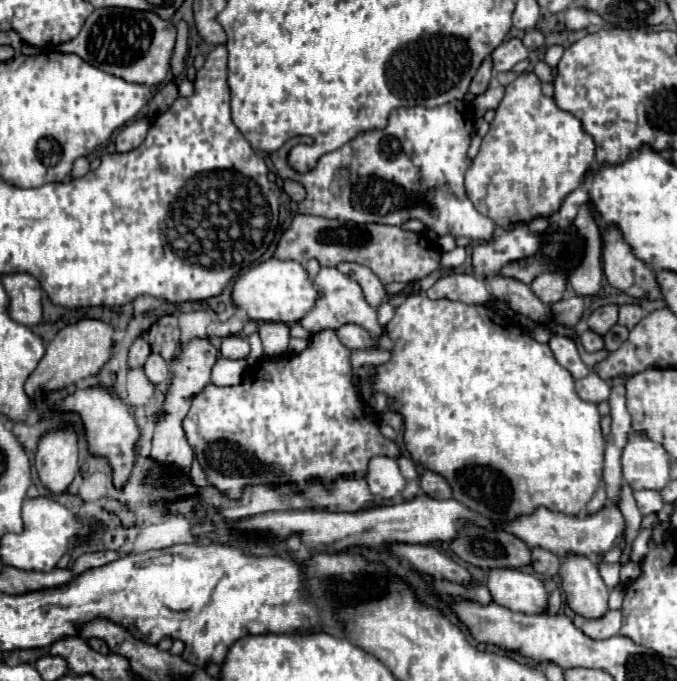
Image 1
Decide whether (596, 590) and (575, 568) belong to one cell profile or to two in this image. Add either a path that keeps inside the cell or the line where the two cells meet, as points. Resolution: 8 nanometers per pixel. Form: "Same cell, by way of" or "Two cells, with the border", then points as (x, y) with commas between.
Same cell, by way of (587, 590)

